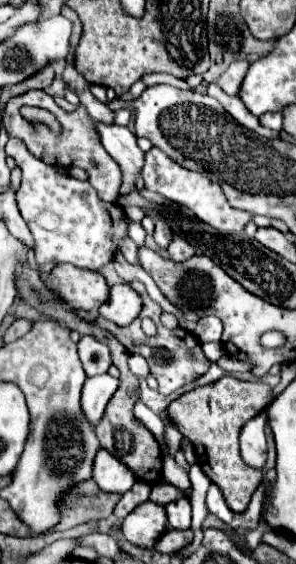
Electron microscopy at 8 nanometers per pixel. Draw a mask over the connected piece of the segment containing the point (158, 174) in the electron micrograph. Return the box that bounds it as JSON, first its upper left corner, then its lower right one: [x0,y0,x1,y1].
[142,148,252,232]

